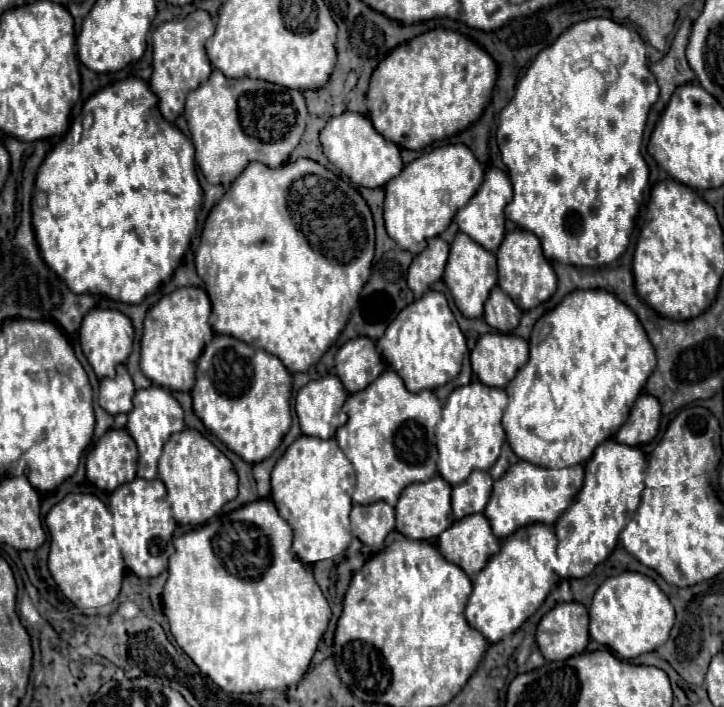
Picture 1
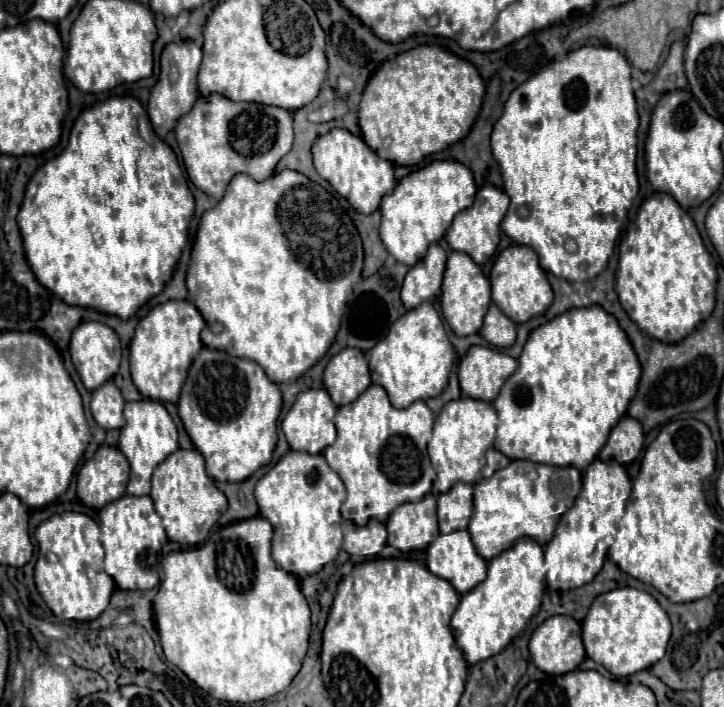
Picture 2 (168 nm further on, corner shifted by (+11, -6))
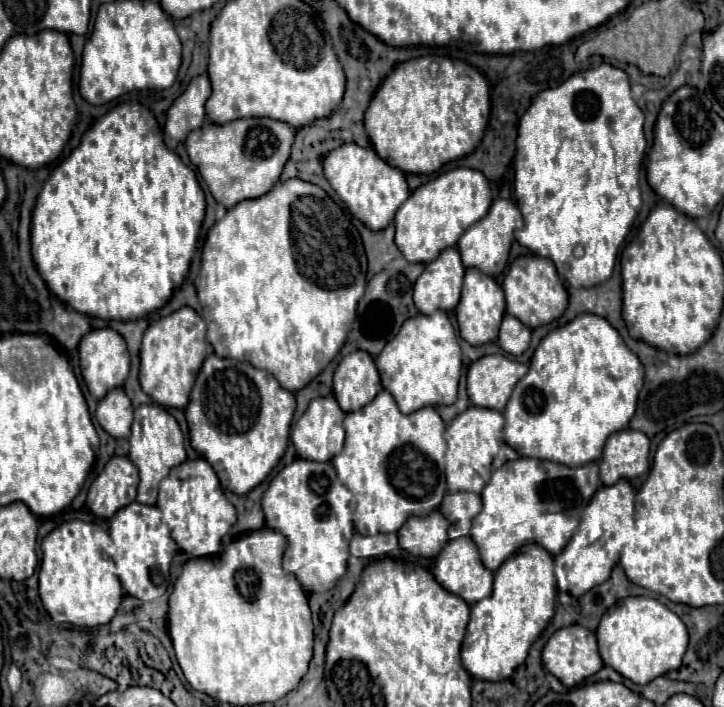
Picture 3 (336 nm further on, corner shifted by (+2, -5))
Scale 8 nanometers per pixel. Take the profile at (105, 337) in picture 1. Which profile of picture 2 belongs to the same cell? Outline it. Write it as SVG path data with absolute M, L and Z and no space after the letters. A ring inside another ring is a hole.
M88 321L88 323L80 323L70 339L70 355L72 355L72 363L84 383L84 387L88 391L94 391L96 387L100 387L102 383L110 381L120 365L120 341L114 333L114 329L110 329L104 323L98 321Z

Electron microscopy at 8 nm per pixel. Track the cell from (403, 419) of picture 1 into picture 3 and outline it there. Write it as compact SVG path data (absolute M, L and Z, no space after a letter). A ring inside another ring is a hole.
M381 390L365 408L357 412L349 412L343 420L343 428L347 432L345 446L339 456L333 458L333 466L337 470L339 480L355 494L357 508L353 514L355 530L363 536L377 532L397 532L401 524L409 516L423 516L435 510L447 490L445 484L445 422L433 406L425 406L411 414L401 414L391 392Z

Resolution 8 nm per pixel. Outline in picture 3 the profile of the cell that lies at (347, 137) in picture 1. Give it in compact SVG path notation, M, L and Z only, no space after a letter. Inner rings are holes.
M347 142L331 150L323 158L323 170L329 184L347 204L351 214L371 230L383 230L393 220L395 210L409 198L405 174L399 168L385 164L385 160L381 160L373 148L363 148L355 142Z

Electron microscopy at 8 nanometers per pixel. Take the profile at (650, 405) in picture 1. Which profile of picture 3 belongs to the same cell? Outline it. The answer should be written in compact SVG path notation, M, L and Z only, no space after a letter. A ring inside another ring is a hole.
M621 430L609 436L599 464L603 484L615 484L621 478L637 478L649 470L649 438L639 430Z

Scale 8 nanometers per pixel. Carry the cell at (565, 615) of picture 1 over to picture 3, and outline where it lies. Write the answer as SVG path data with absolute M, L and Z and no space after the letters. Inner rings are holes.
M571 624L571 626L559 628L557 632L553 632L553 636L547 640L547 644L543 648L543 664L553 676L557 676L563 682L563 686L567 686L567 688L577 686L579 682L583 682L585 678L589 678L603 666L603 660L597 652L595 632L589 628L581 628L581 624Z

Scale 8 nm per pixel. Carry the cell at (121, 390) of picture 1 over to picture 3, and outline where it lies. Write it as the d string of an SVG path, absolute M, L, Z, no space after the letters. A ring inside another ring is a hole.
M113 388L113 392L107 392L107 396L99 400L95 416L113 438L129 438L133 404L123 388Z

